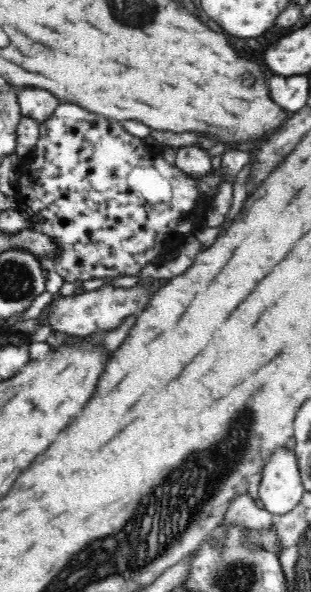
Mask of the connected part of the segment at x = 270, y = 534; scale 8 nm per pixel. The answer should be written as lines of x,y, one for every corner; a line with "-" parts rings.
275,520
266,528
249,528
242,526
239,533
239,545
250,550
262,550
276,555
280,559
284,544
281,535
278,534
277,522

